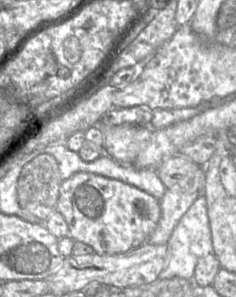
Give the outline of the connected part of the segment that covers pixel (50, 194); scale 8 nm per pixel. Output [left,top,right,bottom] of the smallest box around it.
[17,156,62,220]

